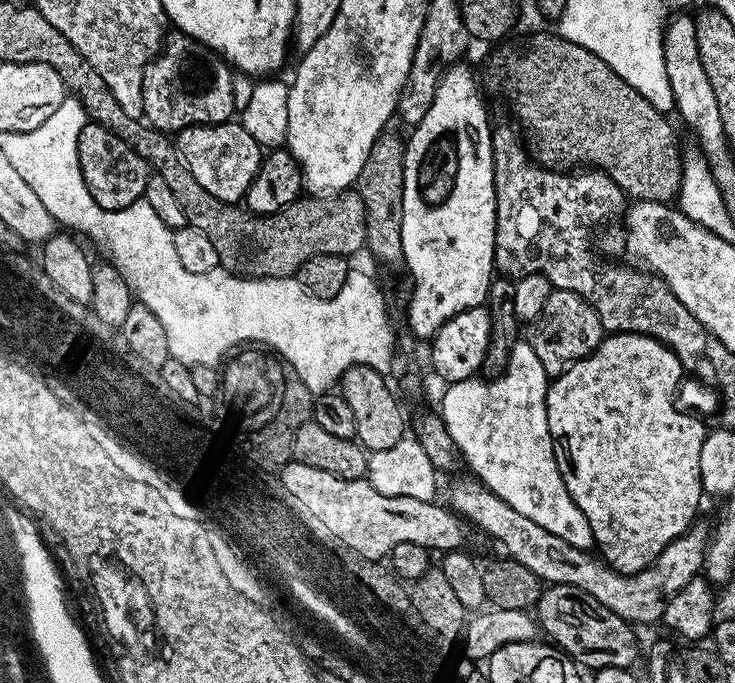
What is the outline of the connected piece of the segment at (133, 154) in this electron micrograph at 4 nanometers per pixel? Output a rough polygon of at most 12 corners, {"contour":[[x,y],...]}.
{"contour":[[89,122],[78,162],[98,206],[143,197],[148,163],[118,134]]}

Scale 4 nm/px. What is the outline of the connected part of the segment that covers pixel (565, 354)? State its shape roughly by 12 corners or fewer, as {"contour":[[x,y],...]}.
{"contour":[[561,288],[531,321],[549,378],[589,356],[606,335],[595,310]]}

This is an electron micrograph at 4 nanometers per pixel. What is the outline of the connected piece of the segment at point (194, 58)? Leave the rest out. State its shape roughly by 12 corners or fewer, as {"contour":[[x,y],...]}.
{"contour":[[172,30],[142,78],[143,119],[226,124],[233,69]]}

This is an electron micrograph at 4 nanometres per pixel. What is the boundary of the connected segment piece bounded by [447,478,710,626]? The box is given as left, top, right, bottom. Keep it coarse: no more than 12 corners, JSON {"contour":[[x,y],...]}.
{"contour":[[474,478],[447,503],[545,585],[578,586],[633,626],[701,575],[709,525],[615,572]]}

